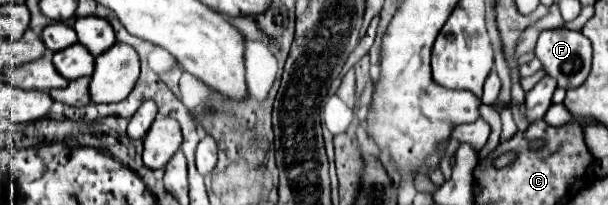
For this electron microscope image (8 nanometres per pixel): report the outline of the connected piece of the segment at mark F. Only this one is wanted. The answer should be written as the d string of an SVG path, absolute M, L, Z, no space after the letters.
M568 28L544 30L536 44L536 58L560 88L570 90L586 80L592 62L592 46L582 32Z

